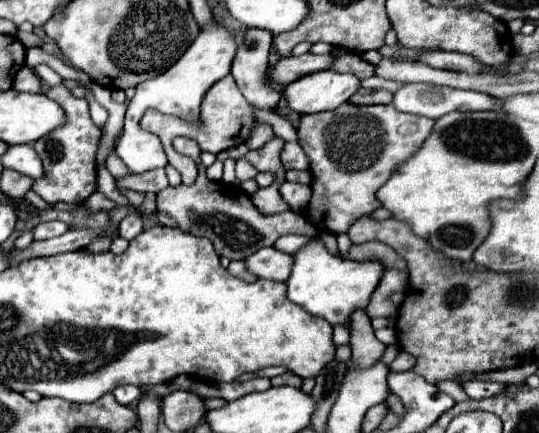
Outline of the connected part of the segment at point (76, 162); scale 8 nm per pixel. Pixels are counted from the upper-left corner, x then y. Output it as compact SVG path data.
M64 84L50 86L46 96L62 106L66 112L66 124L52 130L44 138L34 142L34 150L42 158L44 176L34 180L32 190L44 198L48 204L56 202L84 202L96 190L96 148L100 140L100 128L92 122L88 112L88 102L84 98L74 98Z

